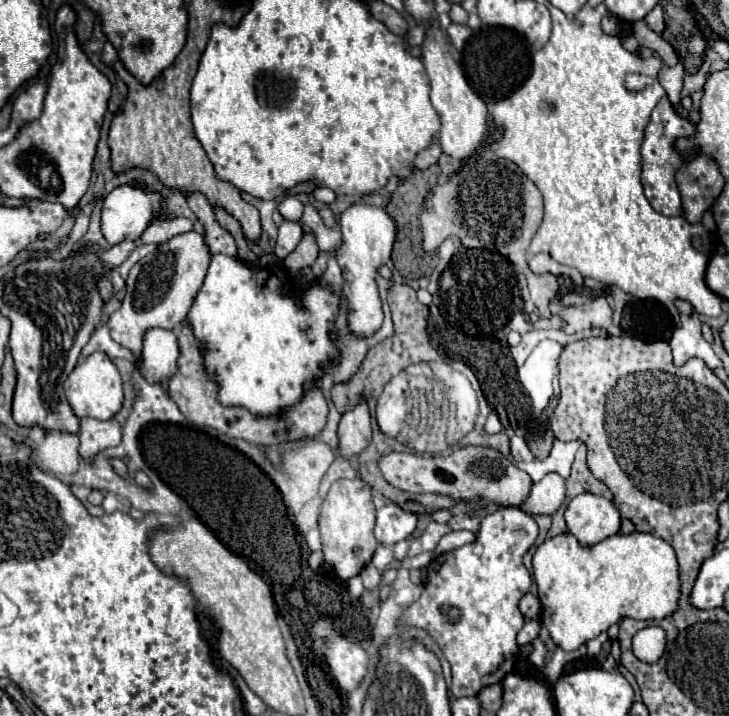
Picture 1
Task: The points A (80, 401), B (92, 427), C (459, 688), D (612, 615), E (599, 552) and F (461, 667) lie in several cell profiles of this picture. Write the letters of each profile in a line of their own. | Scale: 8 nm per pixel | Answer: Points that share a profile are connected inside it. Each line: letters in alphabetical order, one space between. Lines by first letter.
A
B
C F
D E

